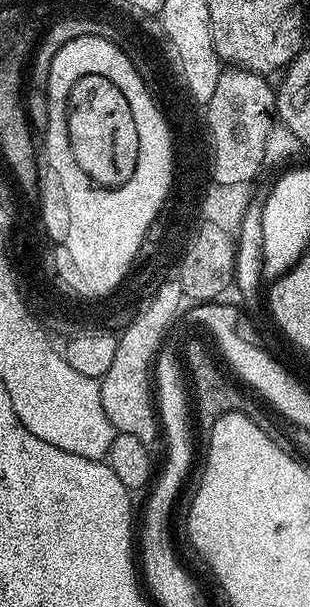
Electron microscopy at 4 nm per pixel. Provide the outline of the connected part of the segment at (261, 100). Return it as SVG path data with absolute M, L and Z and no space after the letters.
M224 69L221 70L220 76L218 77L218 89L214 89L214 97L210 97L210 101L206 104L206 123L211 125L213 134L216 134L217 144L217 166L216 166L216 177L218 180L223 180L224 183L236 183L240 182L240 179L247 179L249 182L253 182L257 178L260 171L260 167L265 166L264 154L266 153L266 137L270 137L274 130L274 87L273 84L268 84L263 74L255 71L242 71L239 69Z

